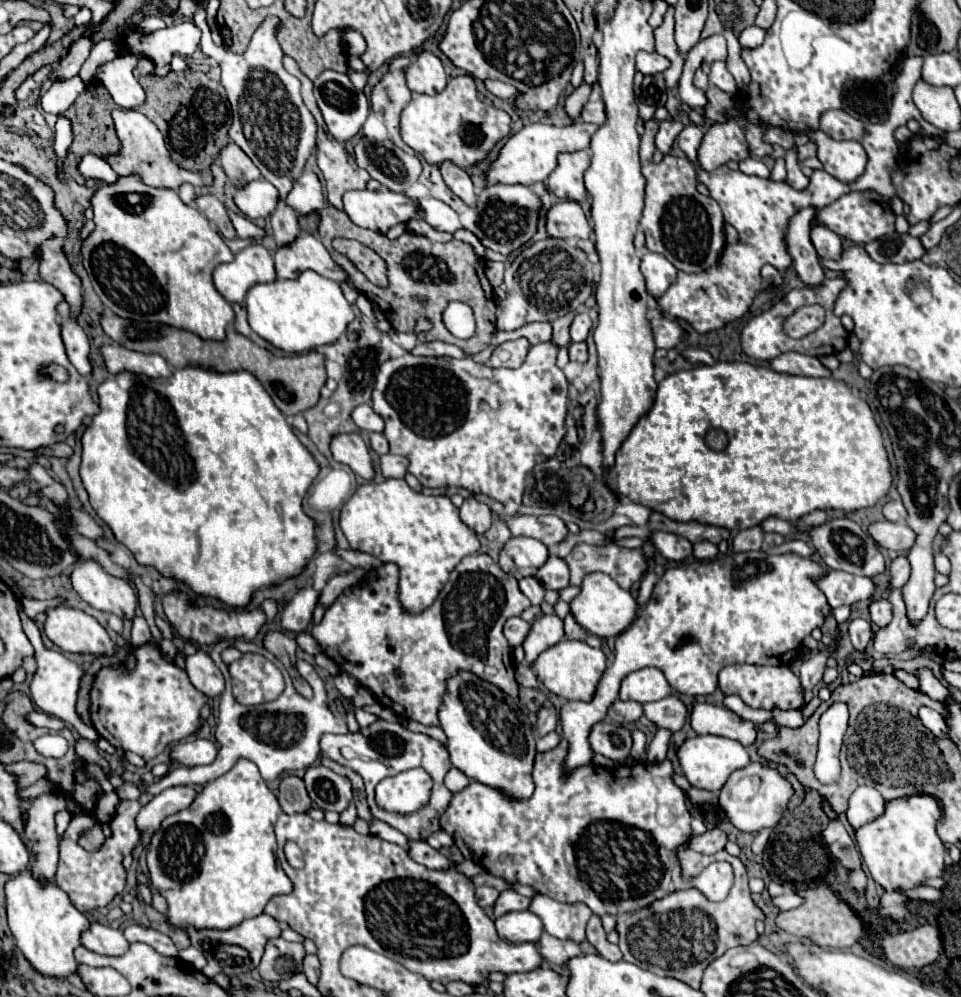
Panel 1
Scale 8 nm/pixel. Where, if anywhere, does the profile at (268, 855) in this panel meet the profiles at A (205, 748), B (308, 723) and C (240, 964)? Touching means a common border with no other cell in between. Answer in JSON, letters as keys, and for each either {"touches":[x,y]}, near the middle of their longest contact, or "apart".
{"A":"apart","B":{"touches":[233,766]},"C":{"touches":[226,928]}}

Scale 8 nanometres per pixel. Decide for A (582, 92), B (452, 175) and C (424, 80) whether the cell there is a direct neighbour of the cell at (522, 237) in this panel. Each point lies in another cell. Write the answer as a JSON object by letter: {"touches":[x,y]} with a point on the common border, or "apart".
{"A":"apart","B":{"touches":[476,199]},"C":"apart"}

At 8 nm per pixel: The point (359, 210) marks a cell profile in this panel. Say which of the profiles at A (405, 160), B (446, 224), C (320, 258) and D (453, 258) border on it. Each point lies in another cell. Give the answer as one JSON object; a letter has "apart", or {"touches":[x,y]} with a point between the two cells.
{"A":{"touches":[392,190]},"B":{"touches":[421,208]},"C":"apart","D":{"touches":[351,219]}}

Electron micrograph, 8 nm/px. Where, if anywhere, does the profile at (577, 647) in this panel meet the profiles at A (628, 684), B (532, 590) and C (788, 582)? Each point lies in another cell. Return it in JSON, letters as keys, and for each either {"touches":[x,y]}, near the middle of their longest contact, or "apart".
{"A":"apart","B":"apart","C":{"touches":[595,690]}}

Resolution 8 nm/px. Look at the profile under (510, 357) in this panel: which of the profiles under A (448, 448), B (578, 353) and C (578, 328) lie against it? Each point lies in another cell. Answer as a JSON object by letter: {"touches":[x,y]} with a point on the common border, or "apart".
{"A":{"touches":[510,367]},"B":"apart","C":"apart"}

